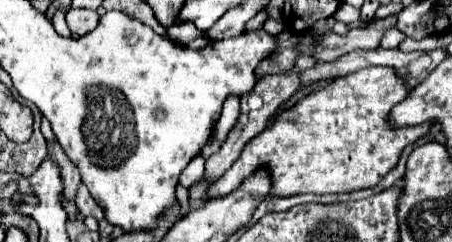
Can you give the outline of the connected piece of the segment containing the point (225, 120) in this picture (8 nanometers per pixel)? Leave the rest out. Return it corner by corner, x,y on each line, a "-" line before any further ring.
229,97
225,103
223,103
223,111
221,111
221,117
219,117
219,123
217,123
217,129
215,129
215,141
211,141
211,145
203,151
203,157
209,159
215,151
219,151
221,143
227,139
227,133
231,131
231,127
237,123
237,117
239,117
239,97

